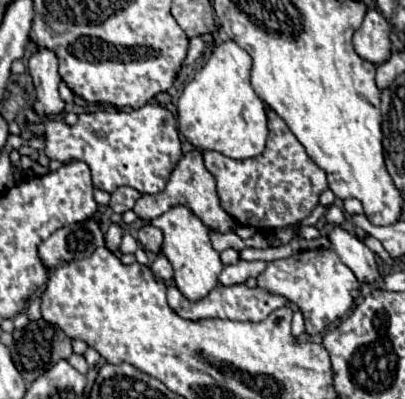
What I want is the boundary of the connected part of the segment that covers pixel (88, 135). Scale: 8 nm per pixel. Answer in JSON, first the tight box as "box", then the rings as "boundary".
{"box":[26,104,182,194],"boundary":[[[146,104],[132,112],[84,112],[74,126],[68,126],[64,120],[46,120],[42,124],[26,120],[26,128],[32,136],[44,138],[44,154],[50,160],[76,158],[86,162],[94,188],[108,194],[120,186],[130,186],[142,194],[162,192],[182,156],[176,118],[158,104]]]}

